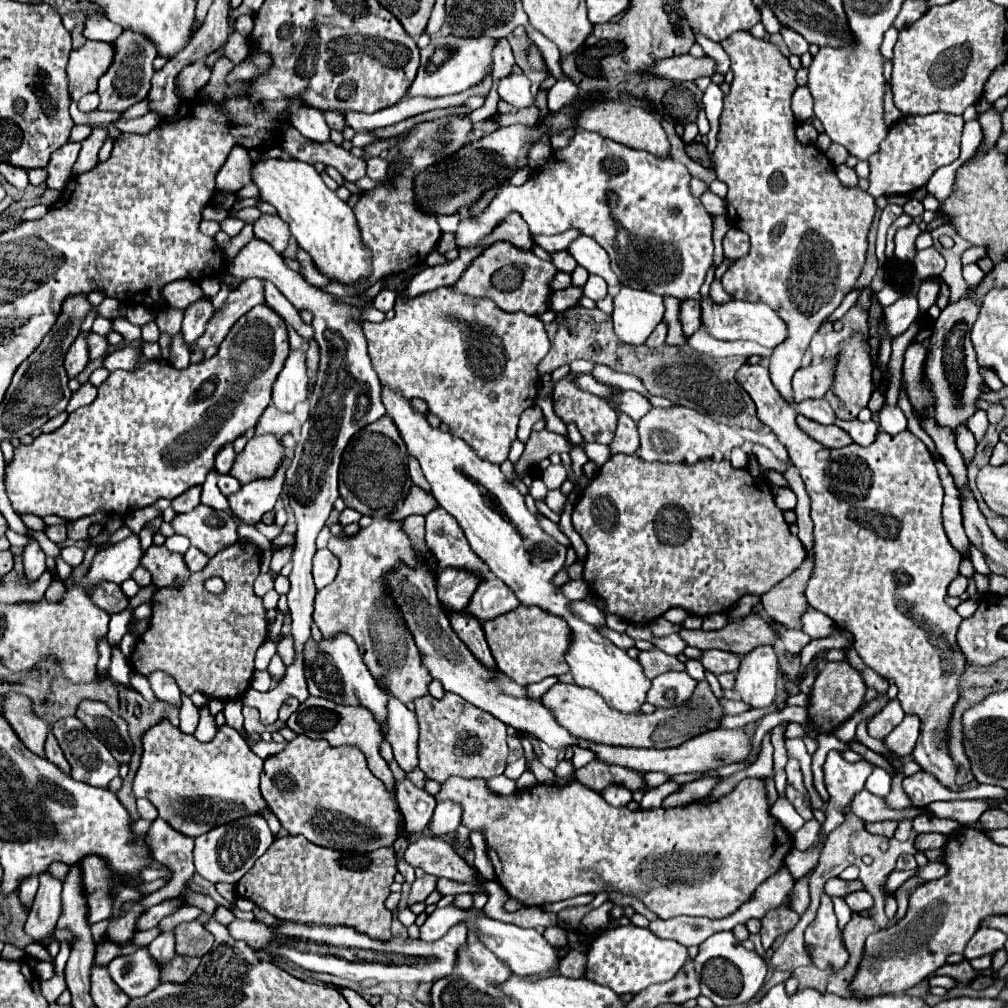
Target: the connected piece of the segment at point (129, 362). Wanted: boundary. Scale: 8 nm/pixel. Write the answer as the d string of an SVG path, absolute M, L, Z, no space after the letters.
M125 346L125 348L115 348L105 356L103 366L107 370L135 370L139 368L139 348L135 346Z

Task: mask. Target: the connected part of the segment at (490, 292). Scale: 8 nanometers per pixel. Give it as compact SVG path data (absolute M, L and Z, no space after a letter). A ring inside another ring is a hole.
M495 242L485 248L465 270L465 274L455 282L453 290L473 298L489 298L505 312L525 312L529 316L549 312L549 298L553 288L549 286L555 278L557 268L549 260L537 258L531 250L521 250L511 242ZM509 270L509 274L501 274Z

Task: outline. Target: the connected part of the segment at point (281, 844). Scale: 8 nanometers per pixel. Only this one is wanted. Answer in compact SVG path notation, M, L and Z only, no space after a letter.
M285 836L275 838L267 852L255 862L255 866L237 882L237 894L241 898L253 900L257 906L265 908L279 920L293 920L293 922L315 922L315 924L347 924L371 934L371 938L389 938L391 936L391 910L387 910L385 900L389 896L389 886L393 876L397 874L397 860L395 850L379 848L365 854L347 854L341 850L321 848L313 842L307 842L303 836Z

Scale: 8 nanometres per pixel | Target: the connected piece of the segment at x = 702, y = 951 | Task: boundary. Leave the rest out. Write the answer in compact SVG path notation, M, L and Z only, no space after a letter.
M719 932L699 944L695 972L699 976L703 996L711 998L717 1006L737 1006L749 1002L759 992L767 976L767 964L757 952L745 950L737 938L733 938L733 932Z

